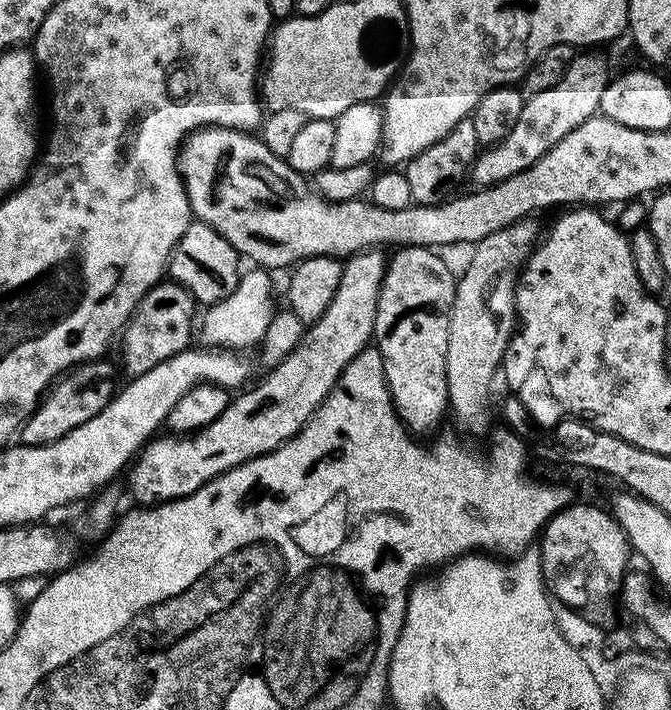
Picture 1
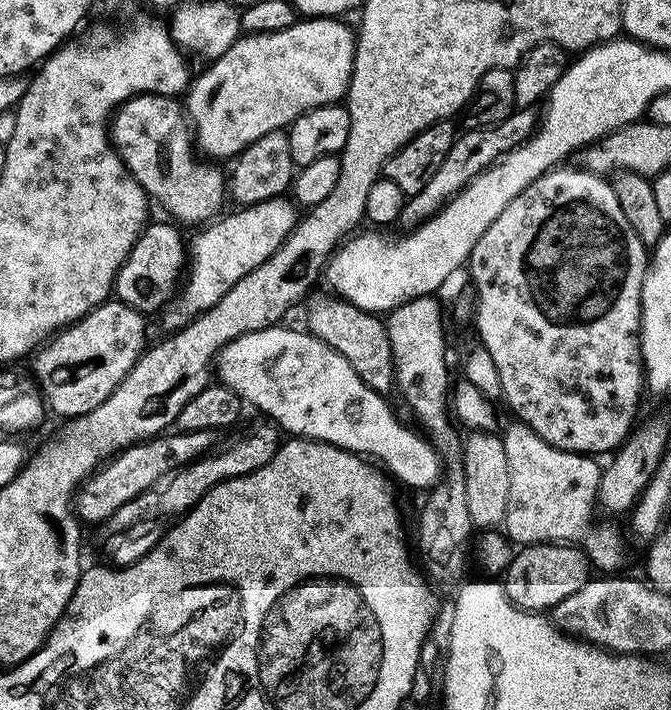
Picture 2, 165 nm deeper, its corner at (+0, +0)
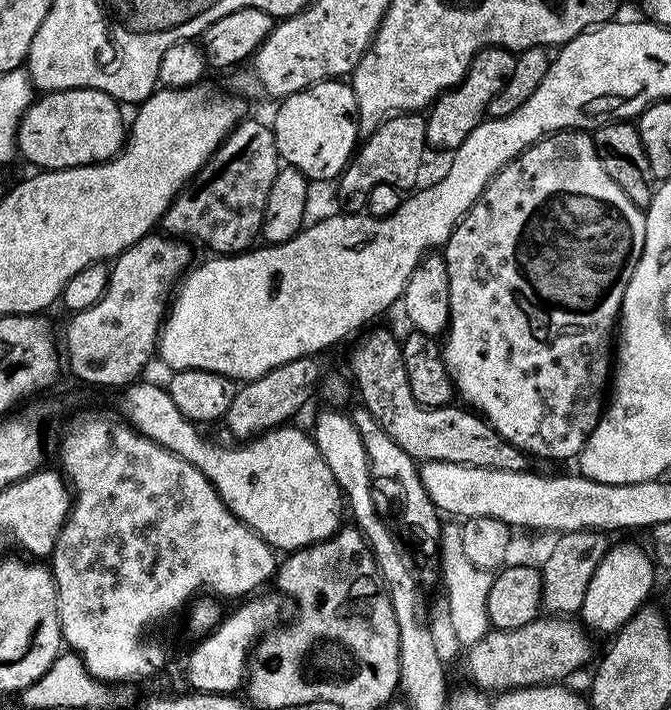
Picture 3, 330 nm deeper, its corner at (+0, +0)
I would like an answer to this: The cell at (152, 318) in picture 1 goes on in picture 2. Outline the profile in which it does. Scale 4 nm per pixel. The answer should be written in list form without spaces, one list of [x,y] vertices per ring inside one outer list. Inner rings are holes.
[[[109,298],[98,307],[91,308],[80,320],[61,328],[43,346],[37,347],[31,357],[32,372],[40,383],[38,392],[47,411],[57,412],[58,415],[64,416],[63,418],[71,418],[88,414],[90,410],[94,410],[94,406],[102,406],[102,402],[110,398],[110,394],[120,385],[122,378],[126,378],[128,371],[135,366],[140,353],[145,351],[144,316],[145,313],[141,309],[131,308],[121,300]]]

